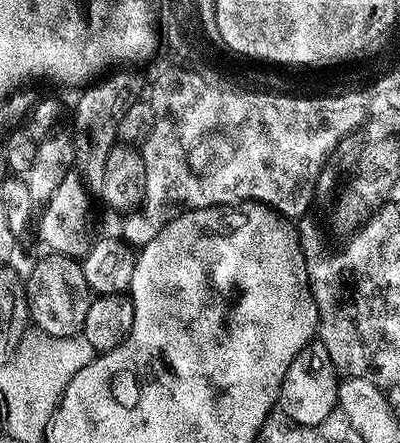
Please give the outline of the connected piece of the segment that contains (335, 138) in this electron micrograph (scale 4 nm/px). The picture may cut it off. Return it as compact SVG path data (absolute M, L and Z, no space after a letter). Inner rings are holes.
M185 71L168 73L159 78L154 77L152 83L154 90L150 94L148 93L148 100L154 112L154 122L148 139L140 146L140 152L144 159L144 195L146 199L143 201L141 209L129 214L123 220L126 222L123 223L122 230L120 230L122 240L131 247L141 247L152 243L152 239L156 239L158 232L169 221L177 217L178 214L186 212L187 209L203 209L217 205L236 205L244 201L256 201L259 205L266 205L269 209L276 210L287 219L301 218L312 205L312 193L311 190L306 190L306 184L309 181L311 184L312 178L323 168L328 155L334 152L339 143L349 133L357 131L357 123L362 119L361 104L353 98L343 98L338 101L297 101L291 95L279 95L274 91L205 90L200 77L197 75L190 77Z

